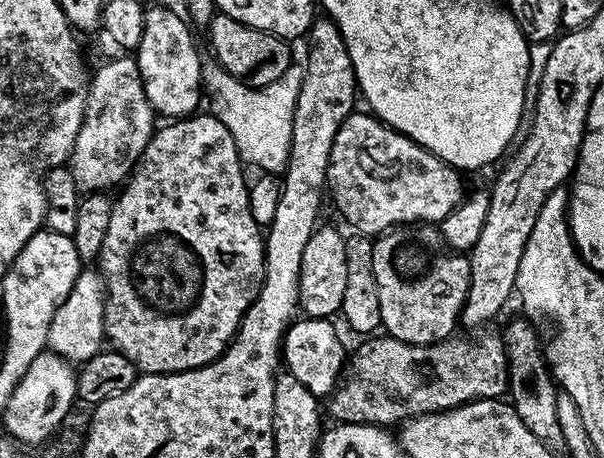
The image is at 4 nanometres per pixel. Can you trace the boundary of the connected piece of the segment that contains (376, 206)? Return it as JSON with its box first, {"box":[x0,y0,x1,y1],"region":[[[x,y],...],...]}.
{"box":[326,110,464,238],"region":[[[355,110],[342,123],[336,134],[336,142],[330,155],[330,168],[326,172],[326,183],[329,199],[331,196],[339,214],[348,223],[354,224],[353,231],[374,238],[403,224],[421,222],[437,225],[452,214],[454,208],[464,200],[462,180],[458,176],[461,176],[459,169],[446,164],[426,148],[421,148],[415,140],[410,140],[403,132],[389,128],[369,111]]]}

